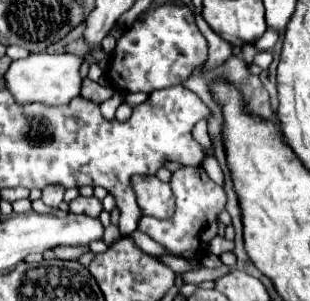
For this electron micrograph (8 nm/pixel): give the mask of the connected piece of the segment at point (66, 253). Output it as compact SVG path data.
M53 247L51 251L45 251L45 259L79 259L83 253L87 253L87 247Z

